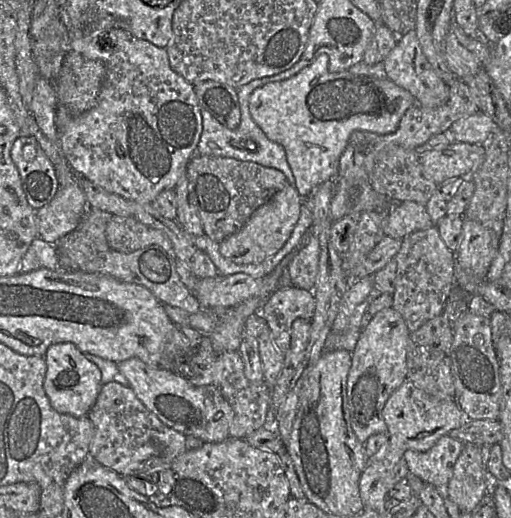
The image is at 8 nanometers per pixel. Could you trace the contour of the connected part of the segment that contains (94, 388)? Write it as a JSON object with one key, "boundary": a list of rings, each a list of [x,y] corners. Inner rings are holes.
{"boundary":[[[70,342],[51,345],[44,359],[47,364],[44,390],[53,408],[59,413],[75,417],[87,416],[103,385],[99,367]]]}

